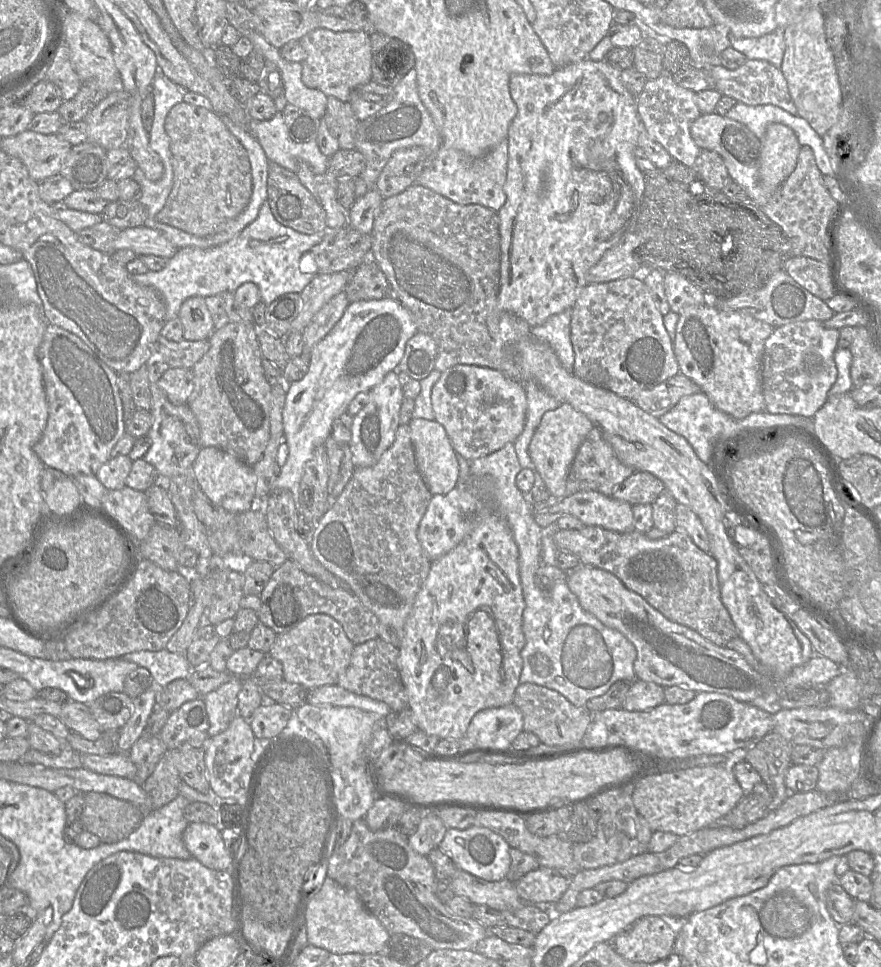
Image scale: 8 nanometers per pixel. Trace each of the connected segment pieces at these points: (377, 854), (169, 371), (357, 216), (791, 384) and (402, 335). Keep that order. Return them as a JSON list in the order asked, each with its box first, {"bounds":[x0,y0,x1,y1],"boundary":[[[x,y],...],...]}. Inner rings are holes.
[{"bounds":[327,818,490,951],"boundary":[[[364,818],[354,821],[346,842],[334,849],[329,858],[327,876],[356,891],[389,935],[406,934],[424,941],[433,951],[472,950],[490,934],[480,922],[453,914],[438,899],[437,879],[428,857],[415,852],[409,845],[409,837],[397,827],[372,831]]]},{"bounds":[158,368,194,405],"boundary":[[[165,368],[158,386],[173,405],[187,404],[194,389],[193,372],[185,368]]]},{"bounds":[348,188,383,234],"boundary":[[[375,188],[369,189],[356,199],[348,211],[348,225],[361,233],[371,234],[375,216],[383,200]]]},{"bounds":[762,320,838,417],"boundary":[[[807,320],[775,328],[764,344],[762,392],[766,411],[811,417],[827,401],[827,393],[837,379],[834,352],[838,329],[829,329],[818,320]]]},{"bounds":[272,296,417,502],"boundary":[[[386,296],[379,300],[357,301],[347,306],[333,329],[313,347],[306,375],[299,381],[286,383],[286,399],[282,411],[286,450],[284,450],[284,465],[272,483],[272,490],[290,490],[294,493],[296,502],[296,490],[304,465],[312,458],[315,449],[324,445],[331,436],[335,419],[347,412],[349,403],[358,393],[368,393],[380,384],[389,372],[398,369],[406,343],[416,333],[417,328],[409,312],[394,296]]]}]

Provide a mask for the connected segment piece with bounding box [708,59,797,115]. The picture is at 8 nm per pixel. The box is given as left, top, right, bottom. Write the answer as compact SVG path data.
M746 60L735 70L729 70L722 65L708 66L713 79L713 88L722 95L734 98L737 102L747 105L772 104L790 114L797 115L796 106L790 96L786 79L781 69L765 60Z

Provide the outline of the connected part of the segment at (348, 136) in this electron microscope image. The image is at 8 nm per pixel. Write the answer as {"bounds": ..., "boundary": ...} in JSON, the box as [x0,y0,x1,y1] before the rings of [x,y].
{"bounds":[322,97,359,150],"boundary":[[[327,97],[327,106],[322,119],[330,134],[338,141],[340,150],[355,149],[355,135],[359,120],[349,102]]]}

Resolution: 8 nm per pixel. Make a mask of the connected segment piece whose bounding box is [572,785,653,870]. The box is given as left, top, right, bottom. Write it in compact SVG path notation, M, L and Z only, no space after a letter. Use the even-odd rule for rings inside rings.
M633 787L617 788L598 797L601 815L596 822L595 836L589 842L572 844L573 857L582 870L613 865L648 852L653 832L634 807L631 798Z

